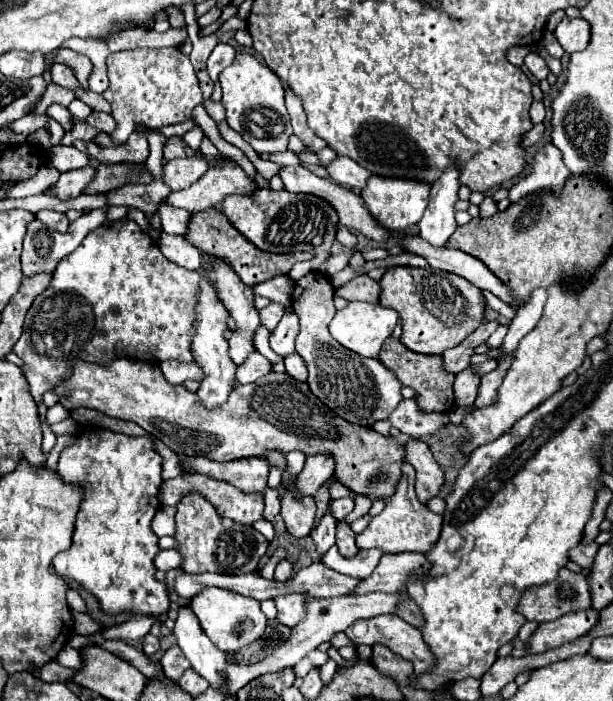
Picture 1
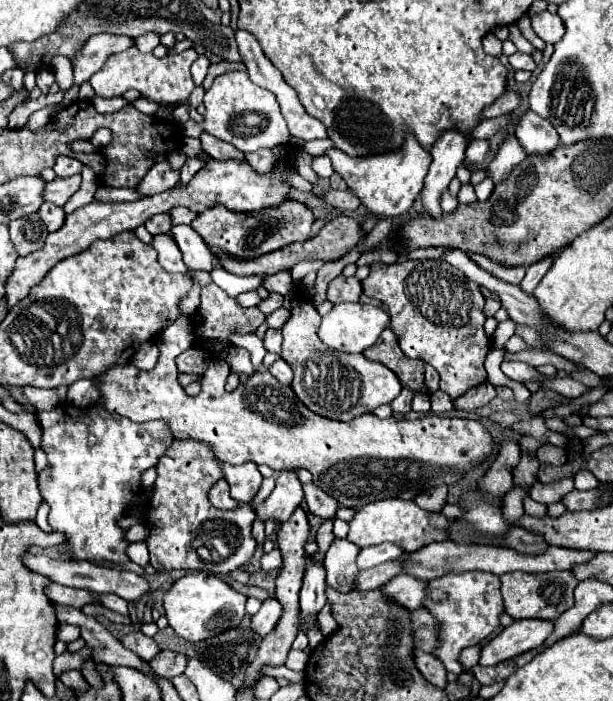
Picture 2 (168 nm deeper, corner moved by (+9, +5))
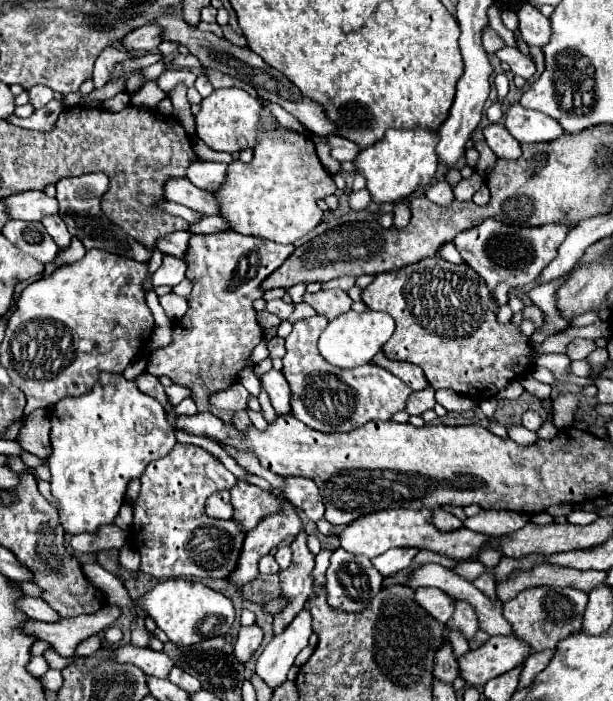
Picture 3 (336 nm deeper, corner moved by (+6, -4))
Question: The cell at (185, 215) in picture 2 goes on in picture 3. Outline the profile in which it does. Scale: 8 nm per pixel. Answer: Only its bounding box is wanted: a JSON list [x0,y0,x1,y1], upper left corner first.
[190,216,228,234]

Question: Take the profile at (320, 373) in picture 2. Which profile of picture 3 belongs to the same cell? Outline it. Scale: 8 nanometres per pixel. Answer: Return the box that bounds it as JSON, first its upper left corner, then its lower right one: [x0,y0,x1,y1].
[282,316,412,432]

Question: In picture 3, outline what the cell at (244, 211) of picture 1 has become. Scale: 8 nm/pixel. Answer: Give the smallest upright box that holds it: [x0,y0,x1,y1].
[148,230,296,422]

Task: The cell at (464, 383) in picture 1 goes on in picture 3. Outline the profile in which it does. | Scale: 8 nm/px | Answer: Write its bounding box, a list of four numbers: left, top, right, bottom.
[362,256,534,402]

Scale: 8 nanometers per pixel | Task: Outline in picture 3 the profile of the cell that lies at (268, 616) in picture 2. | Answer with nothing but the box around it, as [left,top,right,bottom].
[234,624,264,662]

